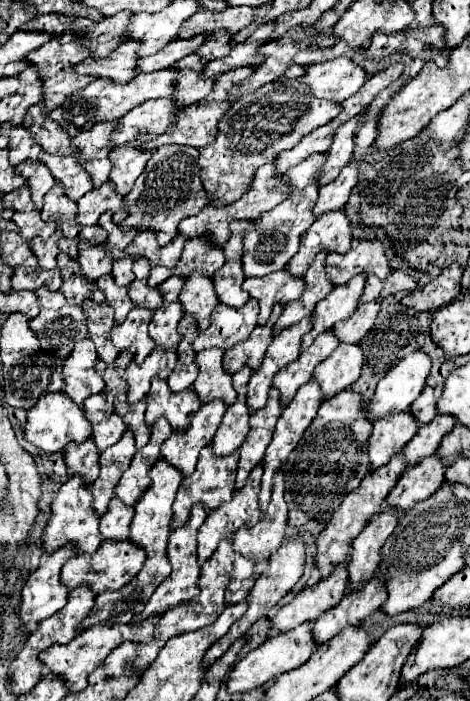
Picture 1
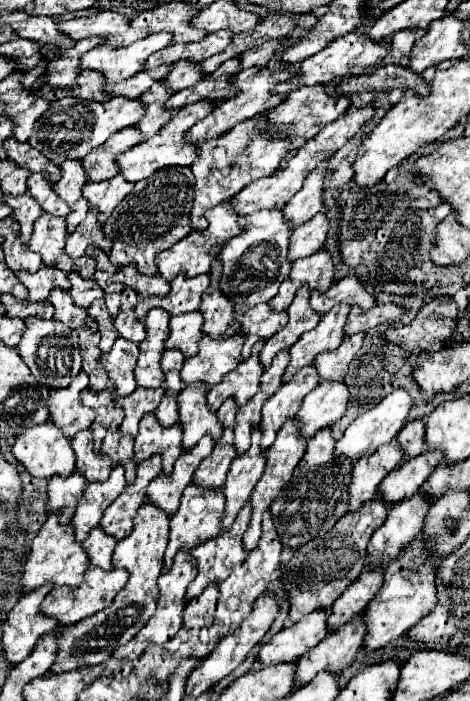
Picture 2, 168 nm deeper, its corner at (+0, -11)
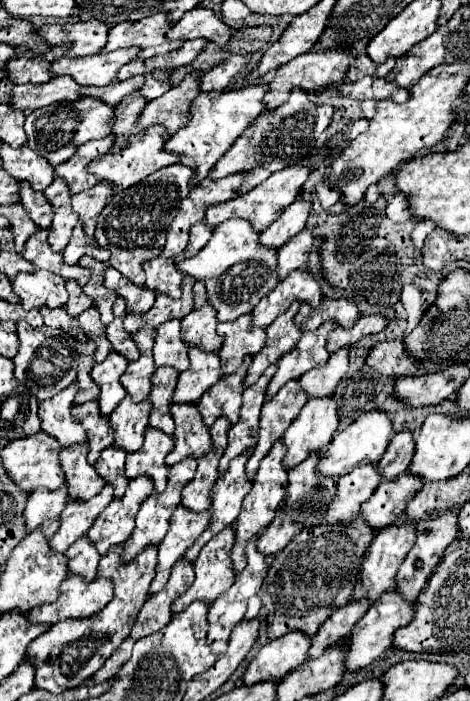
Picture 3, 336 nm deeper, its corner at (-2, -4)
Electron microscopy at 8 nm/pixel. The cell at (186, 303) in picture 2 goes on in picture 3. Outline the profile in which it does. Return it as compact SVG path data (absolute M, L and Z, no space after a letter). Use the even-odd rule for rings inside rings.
M183 278L183 284L181 284L183 294L181 294L179 300L173 300L169 296L157 296L153 308L145 316L125 316L123 328L127 330L127 334L133 336L141 328L155 330L155 328L159 328L159 324L163 324L167 320L187 316L191 312L191 308L193 308L193 292L191 292L191 288L193 288L193 280Z

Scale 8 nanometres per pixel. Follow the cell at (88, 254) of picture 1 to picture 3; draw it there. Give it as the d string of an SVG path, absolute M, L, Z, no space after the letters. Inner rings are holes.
M69 280L65 288L67 288L67 292L69 292L69 302L67 302L67 306L65 306L65 310L69 312L69 316L77 318L83 310L91 308L91 304L89 304L89 296L85 296L83 290L77 288L77 284L73 284L73 282Z

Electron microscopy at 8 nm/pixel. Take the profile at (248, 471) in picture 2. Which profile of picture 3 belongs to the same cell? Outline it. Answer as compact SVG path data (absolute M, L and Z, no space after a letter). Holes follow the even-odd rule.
M249 452L243 456L237 456L235 460L231 460L229 472L217 480L217 484L213 486L211 492L211 522L209 528L205 530L205 534L201 534L185 552L185 560L187 562L195 562L195 558L199 556L199 550L215 536L219 534L223 528L235 524L239 510L241 510L241 502L243 498L249 494L251 482L245 480L245 460L249 458Z

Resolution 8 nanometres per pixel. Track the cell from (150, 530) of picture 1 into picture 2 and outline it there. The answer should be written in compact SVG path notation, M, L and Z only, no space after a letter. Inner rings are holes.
M149 499L139 507L133 531L115 547L115 567L125 567L131 573L127 585L123 587L123 591L119 591L119 595L115 597L113 605L107 611L95 613L91 615L91 619L83 619L75 625L63 627L59 637L59 655L51 671L71 671L75 667L101 663L109 653L115 651L115 647L135 637L141 631L141 627L147 623L147 619L155 613L157 597L159 597L157 577L163 571L163 553L169 535L167 517L169 515L163 509L155 507L155 503L151 503ZM101 651L109 651L109 653L101 653Z

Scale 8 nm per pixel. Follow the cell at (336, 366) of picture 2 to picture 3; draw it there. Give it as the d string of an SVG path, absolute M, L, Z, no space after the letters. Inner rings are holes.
M343 348L327 360L325 366L309 370L305 376L301 376L299 384L301 390L307 394L307 398L325 398L333 396L337 382L345 376L349 364L349 350Z

